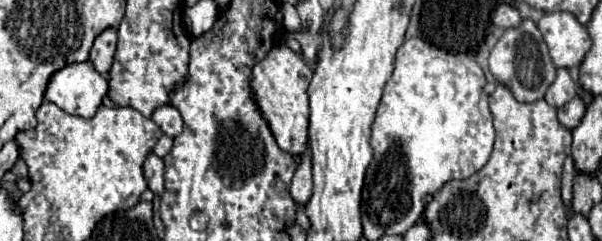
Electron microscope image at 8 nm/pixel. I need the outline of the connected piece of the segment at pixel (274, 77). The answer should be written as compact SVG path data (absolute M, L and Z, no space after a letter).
M285 43L273 47L263 61L259 61L249 77L249 87L253 101L259 107L263 119L269 123L269 129L277 145L291 153L301 155L307 149L307 123L309 123L309 95L307 87L313 71L305 65L303 57L291 51Z

